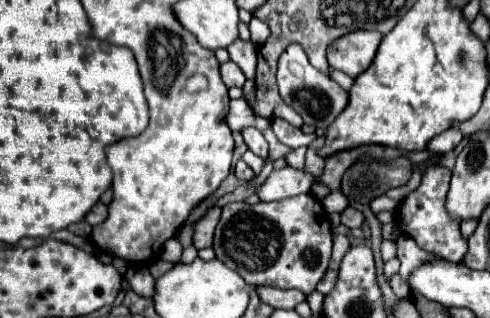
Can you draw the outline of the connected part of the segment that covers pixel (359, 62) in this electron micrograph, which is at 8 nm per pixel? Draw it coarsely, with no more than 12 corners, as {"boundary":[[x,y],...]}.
{"boundary":[[350,32],[328,48],[328,64],[360,76],[374,60],[380,32]]}

